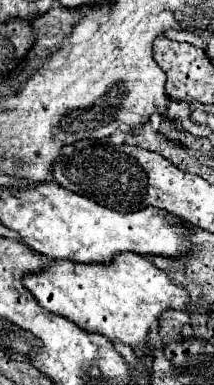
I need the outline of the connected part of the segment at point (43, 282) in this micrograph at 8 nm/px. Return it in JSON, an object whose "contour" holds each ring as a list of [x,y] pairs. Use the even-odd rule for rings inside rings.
{"contour":[[[120,253],[108,265],[80,265],[74,261],[52,261],[44,271],[24,277],[24,285],[40,305],[62,315],[88,333],[100,333],[110,341],[122,341],[140,355],[156,355],[150,343],[152,321],[160,321],[168,309],[184,309],[190,295],[176,285],[152,261],[136,253]]]}

